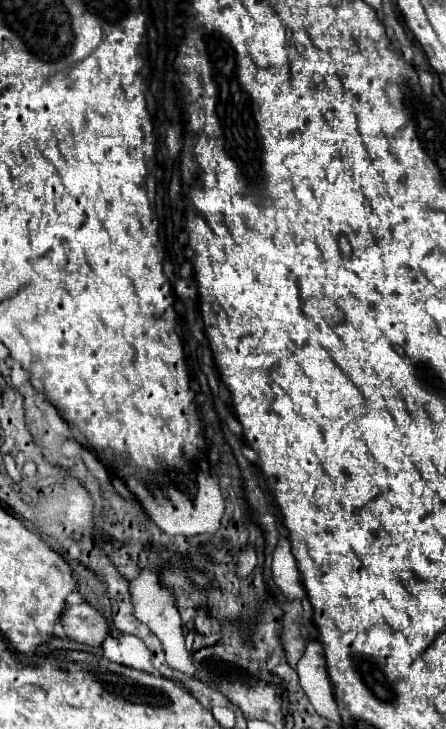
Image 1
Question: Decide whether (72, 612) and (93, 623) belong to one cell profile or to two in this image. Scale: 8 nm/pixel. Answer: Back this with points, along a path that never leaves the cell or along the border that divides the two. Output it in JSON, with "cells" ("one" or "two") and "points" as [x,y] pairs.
{"cells":"one","points":[[85,610],[92,616]]}

